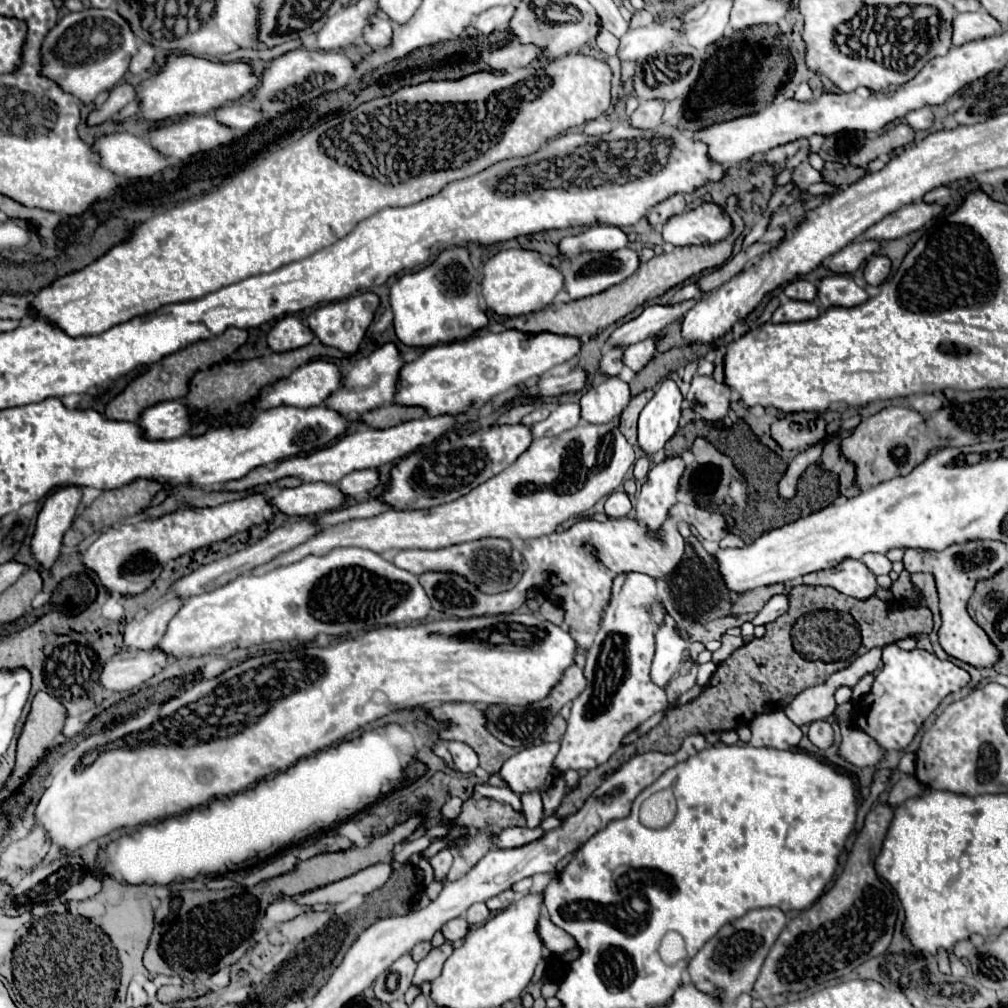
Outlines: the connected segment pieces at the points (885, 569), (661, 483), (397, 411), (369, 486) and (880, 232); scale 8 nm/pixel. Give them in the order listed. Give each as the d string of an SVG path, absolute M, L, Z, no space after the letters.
M867 554L867 558L861 558L861 562L863 562L875 576L879 576L879 574L889 574L891 568L893 568L891 560L889 560L887 556L883 556L883 554Z
M671 456L651 466L635 504L635 518L649 530L659 530L667 518L667 510L677 502L679 474L683 474L681 456Z
M387 406L383 410L371 410L367 414L363 414L361 422L367 424L369 428L391 428L391 426L397 426L397 424L403 424L403 422L409 422L409 420L417 420L425 416L423 410L419 408L403 408L403 406Z
M359 470L347 474L337 486L345 496L355 498L357 494L365 494L373 490L379 484L379 472L377 470Z
M915 202L915 204L903 206L903 208L895 210L895 212L891 212L883 220L879 220L871 228L867 228L863 238L867 238L867 240L893 240L893 238L901 238L905 234L911 234L911 232L919 230L923 224L927 224L931 218L935 218L941 212L943 212L941 206Z

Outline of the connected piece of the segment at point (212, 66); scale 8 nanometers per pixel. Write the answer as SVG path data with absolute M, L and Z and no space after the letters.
M171 54L167 64L155 76L147 78L137 98L141 100L141 116L147 120L167 120L179 118L183 114L207 114L229 100L237 100L249 94L257 86L257 76L247 64L223 64L205 58L195 58L189 54L175 56Z

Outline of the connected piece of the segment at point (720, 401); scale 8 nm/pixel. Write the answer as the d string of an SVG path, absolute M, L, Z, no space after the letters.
M693 376L687 396L693 396L691 410L697 420L723 420L729 410L729 390L711 376Z

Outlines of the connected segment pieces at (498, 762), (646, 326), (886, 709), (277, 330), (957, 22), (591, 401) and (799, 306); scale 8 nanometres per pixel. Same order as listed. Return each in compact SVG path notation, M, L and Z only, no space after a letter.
M443 704L443 706L437 706L437 708L431 708L431 714L439 720L439 722L447 722L441 730L441 740L449 742L449 740L457 740L457 742L463 742L463 744L469 744L477 756L479 756L479 766L487 772L487 774L495 774L501 770L503 762L507 758L511 758L513 754L519 752L519 748L511 748L511 746L505 746L501 740L497 740L489 730L487 730L487 718L485 718L485 712L475 708L473 704Z
M701 292L697 298L683 300L679 304L653 304L653 306L647 306L637 318L633 318L633 320L621 324L619 328L615 328L611 332L607 344L615 346L615 348L625 348L629 344L641 342L641 340L657 334L667 324L681 318L689 308L693 308L703 298L707 298L707 294Z
M895 644L883 648L883 670L875 676L873 688L859 702L867 704L863 730L885 750L905 750L917 728L939 706L939 702L969 684L969 674L949 660L939 660L925 650L901 650Z
M285 316L285 318L281 318L281 320L271 328L271 332L267 334L267 342L269 342L269 348L271 348L273 352L295 350L295 348L307 346L311 340L313 340L311 330L309 330L301 320L297 320L295 316Z
M983 10L955 14L951 40L955 46L961 46L961 44L971 42L971 40L995 36L995 34L999 34L999 30L1003 30L1001 24L995 22L995 18L991 18L991 14L987 14Z
M607 378L603 384L591 386L579 398L581 418L589 424L607 424L621 414L629 400L629 386L619 378Z
M787 300L773 312L773 322L801 322L819 316L819 306L815 302Z

